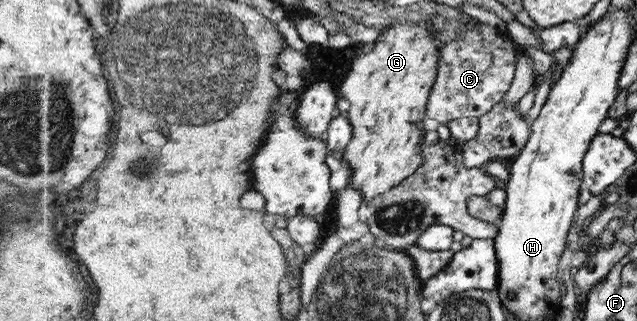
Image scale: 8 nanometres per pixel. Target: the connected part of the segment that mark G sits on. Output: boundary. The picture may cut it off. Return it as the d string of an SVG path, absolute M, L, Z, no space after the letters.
M426 21L390 24L390 28L380 33L378 40L373 43L370 53L362 53L353 60L352 69L340 86L340 97L345 97L350 102L346 115L353 131L350 143L342 151L342 160L350 164L350 184L362 192L364 203L403 183L423 163L422 120L427 115L427 104L441 61L438 43Z

